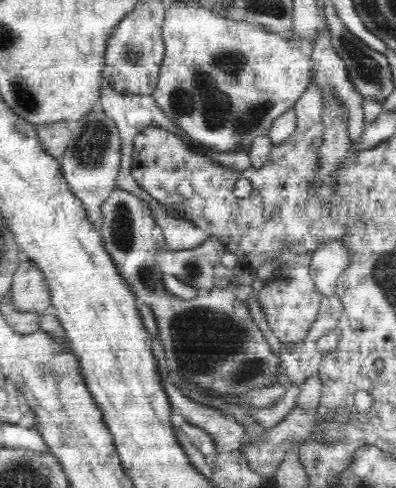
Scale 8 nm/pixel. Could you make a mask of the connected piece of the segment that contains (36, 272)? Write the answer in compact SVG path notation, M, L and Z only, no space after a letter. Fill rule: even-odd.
M22 259L16 269L8 296L18 310L41 314L50 311L48 281L40 267L28 259Z

